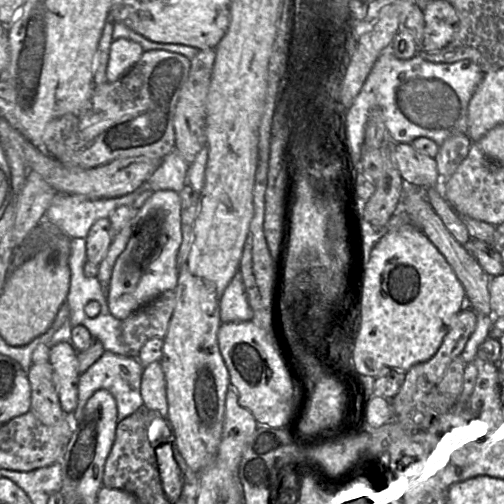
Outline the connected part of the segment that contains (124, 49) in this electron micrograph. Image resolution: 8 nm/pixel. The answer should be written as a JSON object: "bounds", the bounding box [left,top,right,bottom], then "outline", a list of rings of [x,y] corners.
{"bounds":[107,40,143,83],"outline":[[[126,40],[113,41],[108,53],[107,83],[118,81],[125,76],[142,56],[143,51],[134,43]]]}

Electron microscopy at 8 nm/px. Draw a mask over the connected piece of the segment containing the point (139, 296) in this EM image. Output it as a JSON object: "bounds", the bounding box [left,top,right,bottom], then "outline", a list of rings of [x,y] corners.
{"bounds":[106,191,182,321],"outline":[[[154,191],[136,210],[129,224],[131,230],[129,241],[115,262],[106,292],[109,311],[120,321],[163,292],[174,290],[177,285],[179,277],[177,254],[182,241],[179,192]]]}

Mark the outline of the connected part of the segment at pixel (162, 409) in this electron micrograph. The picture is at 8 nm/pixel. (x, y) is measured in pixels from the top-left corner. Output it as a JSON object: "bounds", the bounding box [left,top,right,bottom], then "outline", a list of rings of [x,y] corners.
{"bounds":[140,362,168,416],"outline":[[[153,362],[144,368],[141,378],[140,393],[143,404],[147,408],[167,416],[168,402],[166,381],[160,362]]]}

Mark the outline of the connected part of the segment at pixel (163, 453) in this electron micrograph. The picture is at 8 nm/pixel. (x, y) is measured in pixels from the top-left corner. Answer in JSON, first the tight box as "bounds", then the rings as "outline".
{"bounds":[155,444,183,502],"outline":[[[163,444],[155,451],[157,468],[164,494],[169,502],[176,502],[181,494],[183,479],[173,455],[172,446]]]}

